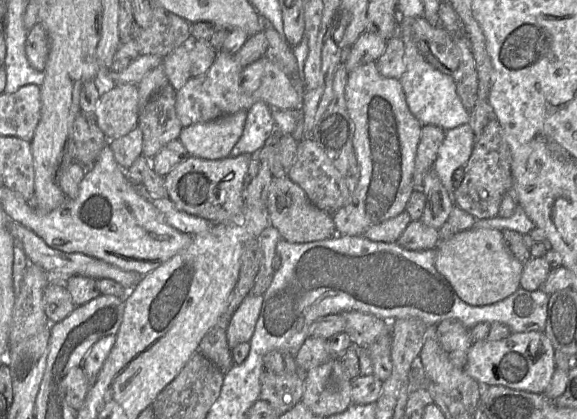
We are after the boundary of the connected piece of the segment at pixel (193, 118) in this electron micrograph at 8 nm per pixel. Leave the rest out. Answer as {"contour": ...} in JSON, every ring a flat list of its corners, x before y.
{"contour":[[218,51,205,74,189,78,185,85,176,91,175,109,182,126,213,121,242,110,248,111,257,97,242,89,240,77,243,69,235,55]]}

